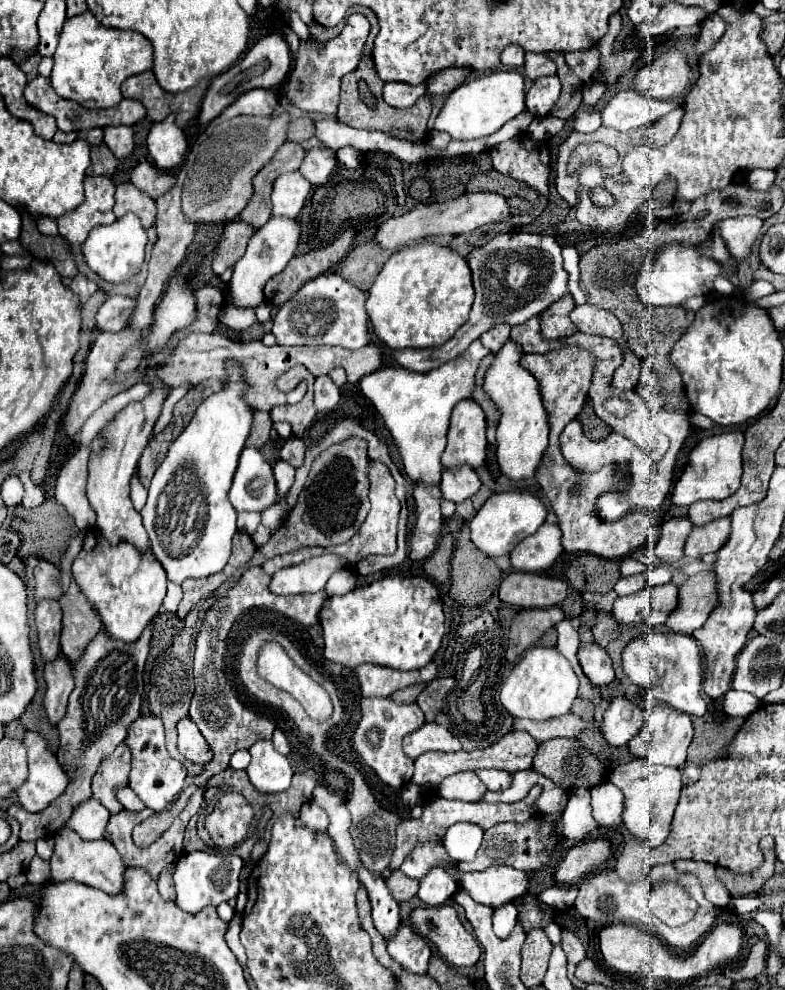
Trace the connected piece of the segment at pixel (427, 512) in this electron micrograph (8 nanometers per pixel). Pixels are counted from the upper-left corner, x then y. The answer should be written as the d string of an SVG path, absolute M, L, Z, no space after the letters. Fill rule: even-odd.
M414 487L414 499L416 499L416 525L414 535L410 539L412 561L424 561L434 549L436 541L440 537L442 529L442 513L440 513L440 487Z

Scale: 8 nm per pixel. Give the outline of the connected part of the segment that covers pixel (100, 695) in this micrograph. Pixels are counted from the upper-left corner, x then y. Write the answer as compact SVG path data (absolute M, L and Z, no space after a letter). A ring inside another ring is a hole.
M152 623L142 631L142 635L134 643L124 643L120 639L108 637L108 633L100 633L86 649L78 663L72 663L76 689L70 695L68 711L64 719L58 723L60 731L60 751L58 761L66 769L70 777L70 785L62 797L58 797L50 807L40 813L24 811L20 805L12 805L8 815L14 817L20 827L22 841L36 841L50 833L56 833L64 827L74 807L86 799L90 799L90 783L92 777L106 753L112 753L118 743L124 741L130 723L140 715L140 699L144 691L142 671L150 651L152 639Z

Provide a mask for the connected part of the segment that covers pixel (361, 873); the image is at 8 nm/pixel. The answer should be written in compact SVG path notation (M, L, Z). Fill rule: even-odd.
M362 863L358 867L358 877L372 901L372 919L376 929L382 935L394 933L394 927L398 927L398 921L400 921L400 909L398 909L398 903L392 901L392 895L388 893L384 879L370 873Z

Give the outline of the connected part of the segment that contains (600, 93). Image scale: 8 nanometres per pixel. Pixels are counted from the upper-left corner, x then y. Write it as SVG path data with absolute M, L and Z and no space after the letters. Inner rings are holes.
M592 83L592 85L586 85L582 95L584 95L584 101L590 103L590 105L598 105L602 99L604 99L604 93L606 93L606 87L602 83Z

